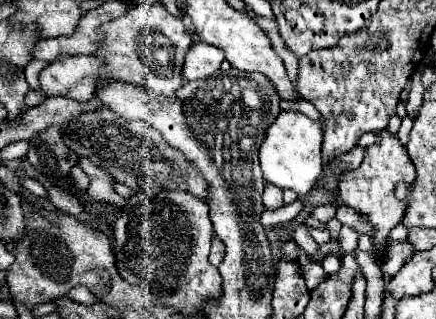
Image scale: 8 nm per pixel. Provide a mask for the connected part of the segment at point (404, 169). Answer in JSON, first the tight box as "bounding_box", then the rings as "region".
{"bounding_box":[339,129,415,265],"region":[[[387,129],[379,131],[379,135],[381,141],[365,151],[363,163],[351,173],[343,175],[339,181],[339,201],[357,211],[373,227],[371,239],[373,239],[373,257],[377,265],[381,265],[385,257],[385,243],[389,243],[391,229],[401,223],[401,217],[405,217],[405,201],[397,201],[397,197],[393,197],[393,189],[399,183],[413,185],[415,181],[413,163],[403,145],[399,143],[399,139],[393,137]]]}

